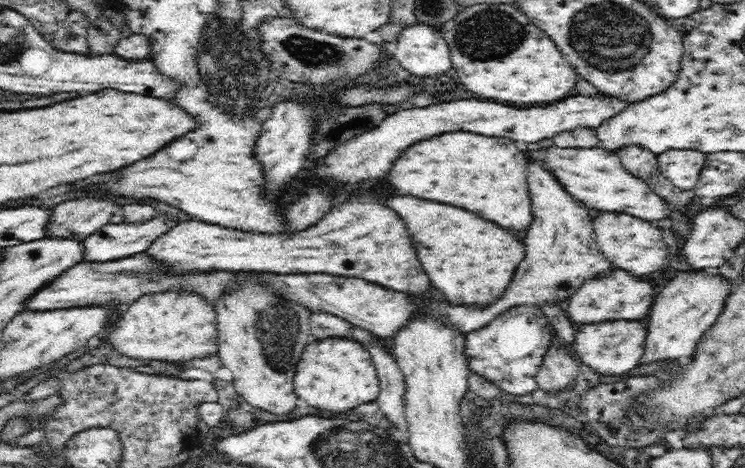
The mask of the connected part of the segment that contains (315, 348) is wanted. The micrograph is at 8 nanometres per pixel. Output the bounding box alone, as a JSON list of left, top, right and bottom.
[294,338,378,414]

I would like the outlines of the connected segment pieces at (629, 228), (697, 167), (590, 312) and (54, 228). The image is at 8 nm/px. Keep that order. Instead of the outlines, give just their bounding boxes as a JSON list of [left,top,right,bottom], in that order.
[[594,212,668,276],[658,150,706,190],[565,270,652,327],[44,200,118,242]]

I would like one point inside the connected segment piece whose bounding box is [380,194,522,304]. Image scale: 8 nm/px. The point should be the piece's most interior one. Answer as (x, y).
(470, 259)

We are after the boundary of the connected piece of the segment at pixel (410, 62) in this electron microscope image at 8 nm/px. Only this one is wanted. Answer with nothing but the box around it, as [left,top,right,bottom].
[394,24,452,76]

